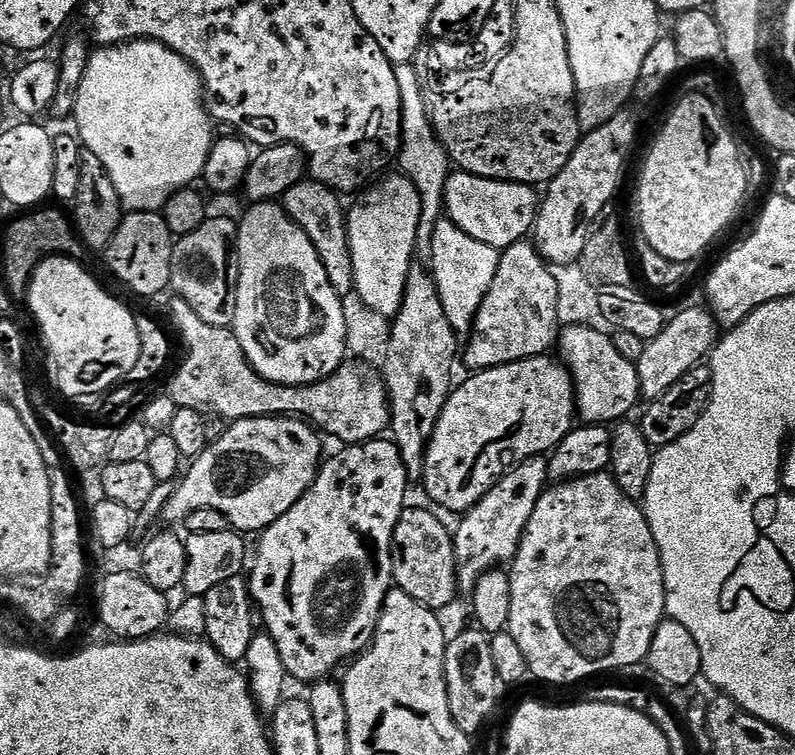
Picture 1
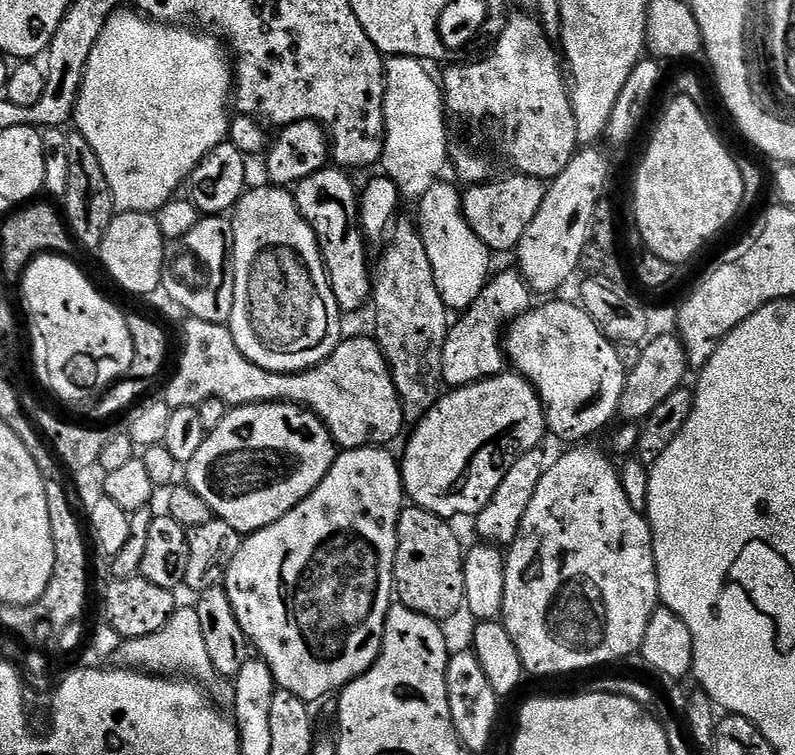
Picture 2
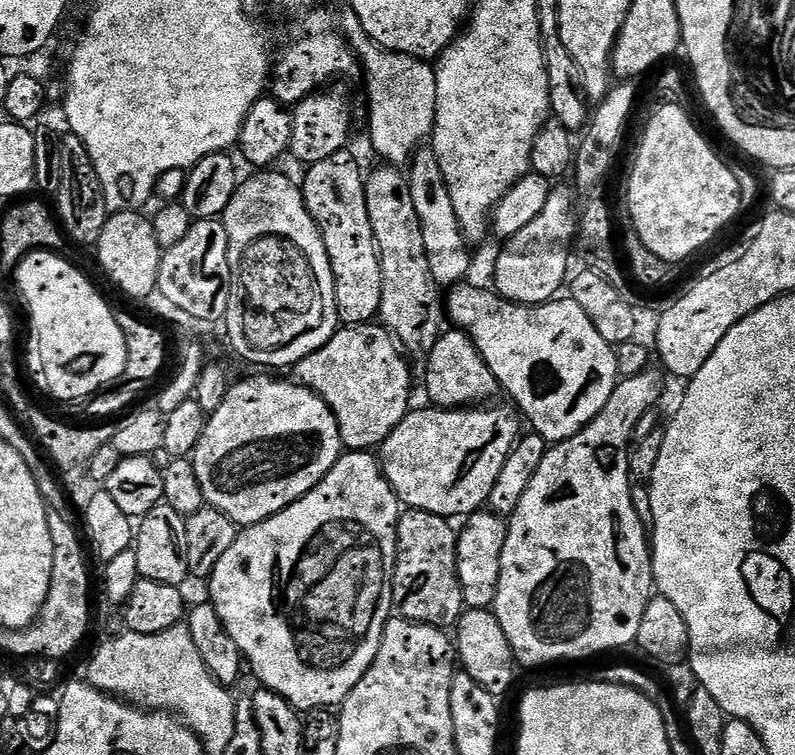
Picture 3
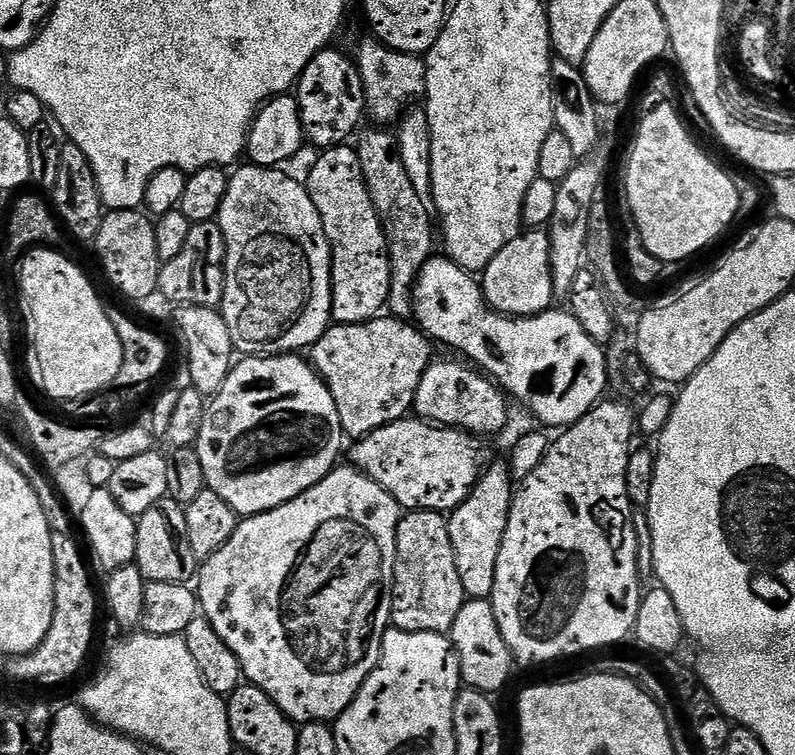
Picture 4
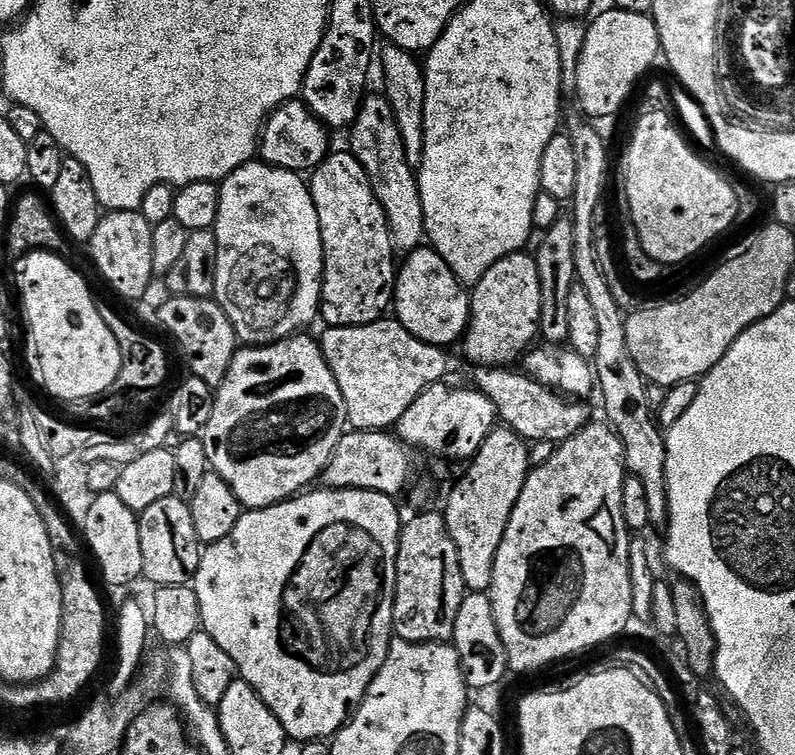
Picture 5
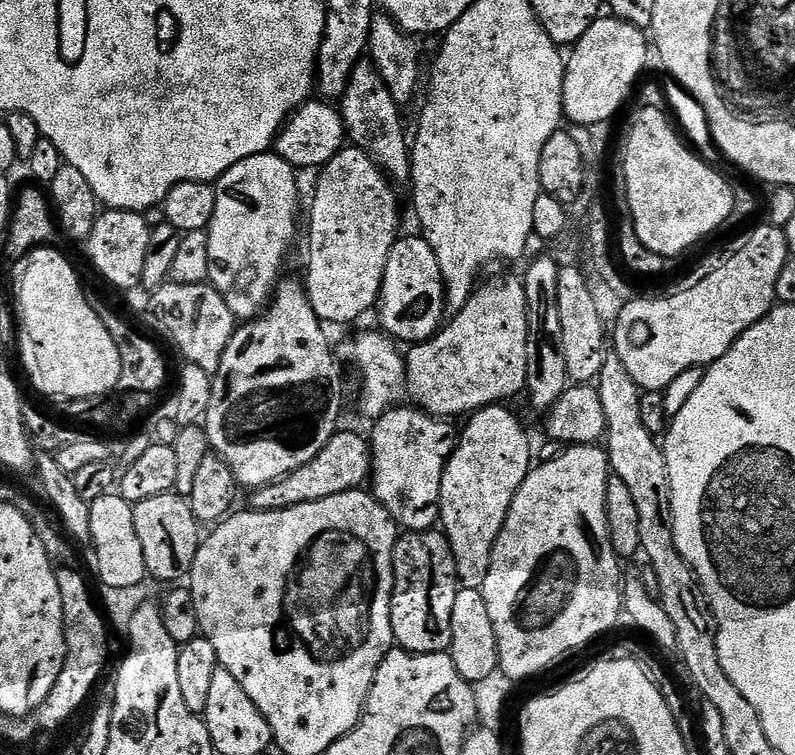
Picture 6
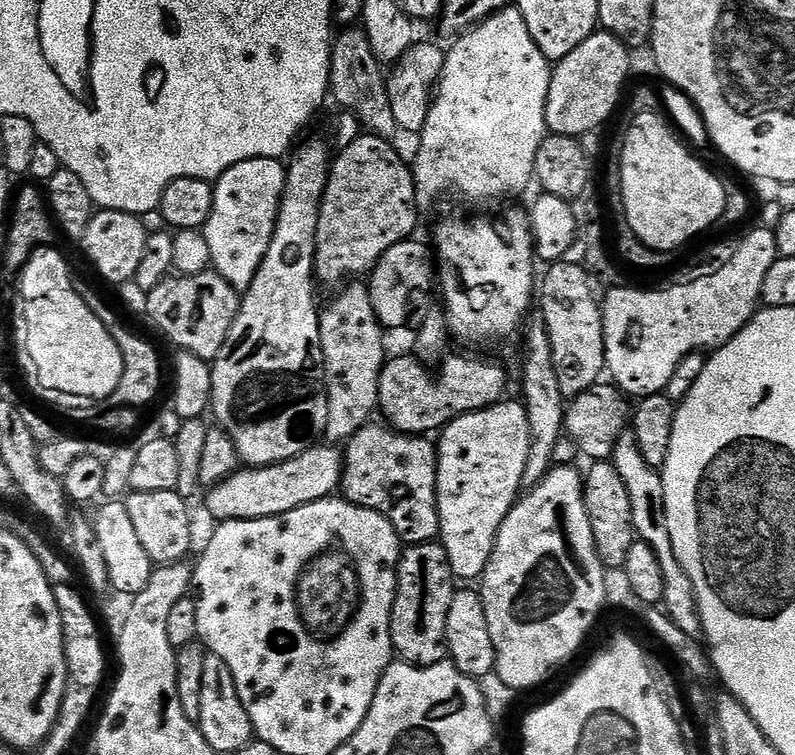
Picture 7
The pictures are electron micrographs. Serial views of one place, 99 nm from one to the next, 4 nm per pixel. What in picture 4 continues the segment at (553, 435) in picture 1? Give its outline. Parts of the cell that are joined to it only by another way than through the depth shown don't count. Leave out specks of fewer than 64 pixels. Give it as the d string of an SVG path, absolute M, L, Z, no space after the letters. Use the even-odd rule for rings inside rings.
M419 418L396 420L368 436L359 437L353 444L356 445L352 448L351 467L378 482L382 490L397 500L401 509L409 512L451 514L466 502L493 459L481 437Z

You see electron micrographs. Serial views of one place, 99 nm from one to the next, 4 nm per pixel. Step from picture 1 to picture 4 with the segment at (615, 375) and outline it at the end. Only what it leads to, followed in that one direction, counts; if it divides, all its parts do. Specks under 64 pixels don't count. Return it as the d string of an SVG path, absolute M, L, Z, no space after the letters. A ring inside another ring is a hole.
M444 254L426 261L412 292L412 316L429 340L461 352L456 353L461 357L469 356L464 358L495 380L513 401L521 400L542 423L563 430L605 399L610 373L602 345L582 330L571 311L556 311L515 318L495 312L486 302L481 281Z

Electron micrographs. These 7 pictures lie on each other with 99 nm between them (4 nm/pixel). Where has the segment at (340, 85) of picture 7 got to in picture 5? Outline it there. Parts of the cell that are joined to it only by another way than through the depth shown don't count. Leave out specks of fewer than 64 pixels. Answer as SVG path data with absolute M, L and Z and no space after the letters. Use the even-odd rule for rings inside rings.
M365 95L356 114L356 121L351 126L350 135L350 151L366 170L370 186L386 214L393 249L397 253L407 254L421 247L426 240L422 198L414 166L406 158L406 146L402 146L402 134L398 130L398 122L387 96Z

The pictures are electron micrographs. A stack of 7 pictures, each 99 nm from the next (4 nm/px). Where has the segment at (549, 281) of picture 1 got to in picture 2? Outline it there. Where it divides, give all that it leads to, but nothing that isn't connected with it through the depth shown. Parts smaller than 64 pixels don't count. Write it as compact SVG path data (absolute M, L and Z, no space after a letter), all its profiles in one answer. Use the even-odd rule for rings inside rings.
M519 270L512 272L497 271L489 279L487 286L478 294L476 301L469 308L463 309L460 316L451 321L446 342L442 350L442 378L449 389L461 388L467 384L476 384L480 380L487 380L490 376L498 376L506 368L506 348L502 343L502 333L513 320L517 320L524 312L534 304L534 293L524 280Z

